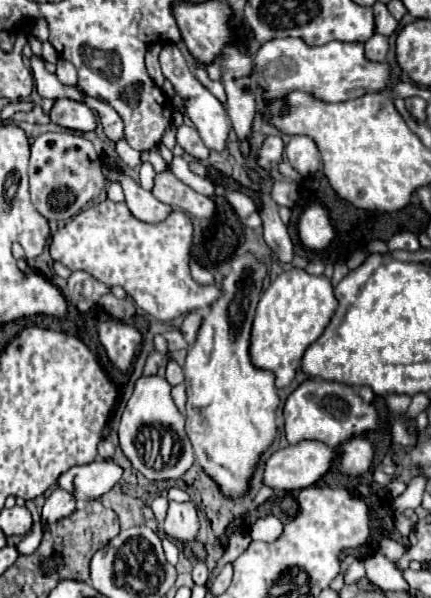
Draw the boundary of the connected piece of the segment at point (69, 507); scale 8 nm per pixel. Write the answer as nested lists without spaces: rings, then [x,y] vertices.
[[[55,488],[47,500],[45,500],[45,506],[43,506],[43,512],[41,512],[41,520],[45,524],[53,524],[55,520],[61,520],[61,518],[67,518],[75,512],[75,498],[61,490],[61,488]]]

